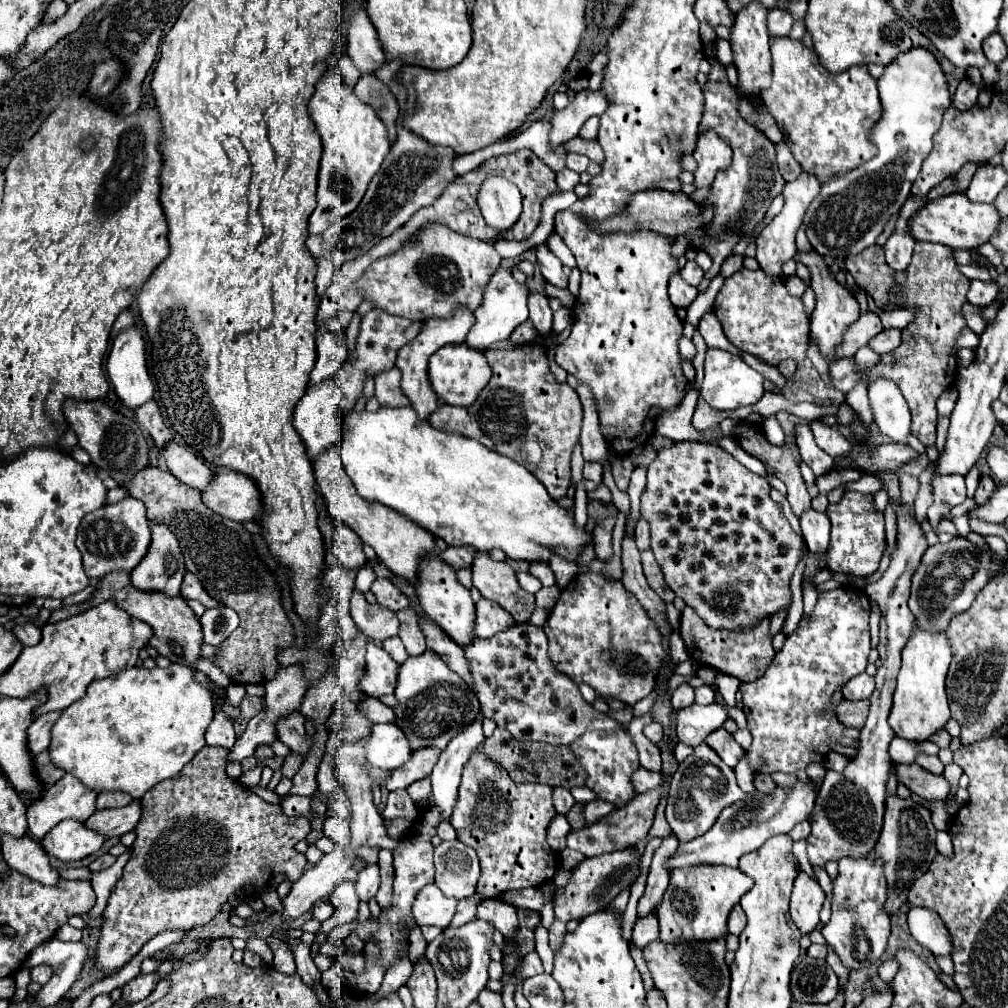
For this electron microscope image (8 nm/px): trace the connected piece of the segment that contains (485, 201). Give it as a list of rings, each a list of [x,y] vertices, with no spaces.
[[[492,176],[482,184],[478,204],[488,226],[496,230],[508,230],[516,224],[522,212],[522,196],[518,188],[498,176]]]

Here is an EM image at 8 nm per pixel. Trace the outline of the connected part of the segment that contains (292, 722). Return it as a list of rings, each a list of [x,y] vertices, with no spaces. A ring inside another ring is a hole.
[[[298,710],[296,712],[290,712],[290,714],[282,716],[276,722],[276,736],[286,746],[290,746],[292,752],[298,752],[298,754],[308,756],[310,746],[312,746],[312,738],[306,736],[304,722],[306,722],[306,716],[304,714],[300,714]]]

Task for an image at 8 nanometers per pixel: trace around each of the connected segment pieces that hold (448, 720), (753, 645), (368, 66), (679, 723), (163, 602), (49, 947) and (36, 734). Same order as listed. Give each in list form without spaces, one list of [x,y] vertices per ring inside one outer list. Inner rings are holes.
[[[426,650],[420,656],[408,658],[400,666],[398,686],[396,686],[396,698],[398,706],[396,712],[396,726],[406,732],[406,738],[410,740],[412,750],[424,748],[424,746],[436,746],[444,750],[448,742],[460,734],[462,728],[466,728],[474,718],[478,718],[480,704],[478,698],[472,694],[470,686],[454,674],[446,662],[434,654],[434,650]]]
[[[686,608],[686,610],[682,612],[680,634],[682,634],[684,642],[686,642],[686,650],[688,650],[690,658],[696,660],[698,664],[712,666],[712,668],[716,668],[716,670],[720,670],[720,672],[724,672],[724,674],[730,674],[730,676],[738,678],[740,682],[754,682],[754,680],[758,680],[758,678],[764,676],[764,672],[768,670],[768,666],[772,664],[774,654],[776,654],[776,652],[772,650],[772,636],[768,634],[768,624],[770,624],[770,620],[760,622],[760,624],[756,626],[756,630],[736,630],[736,632],[730,632],[730,630],[714,630],[714,628],[706,626],[706,624],[702,622],[702,618],[698,618],[698,614],[694,614],[694,610]]]
[[[364,10],[348,24],[348,54],[360,74],[374,74],[386,62],[378,34]]]
[[[692,704],[688,708],[682,708],[676,712],[676,732],[680,742],[688,746],[698,746],[704,742],[704,738],[724,724],[728,718],[726,710],[718,704]]]
[[[108,574],[106,578],[102,578],[102,584],[98,586],[98,590],[94,592],[90,600],[54,610],[50,622],[60,622],[70,616],[82,614],[92,604],[100,604],[108,598],[114,598],[120,608],[124,608],[134,618],[140,618],[142,622],[148,622],[152,626],[154,638],[150,640],[150,646],[156,648],[160,656],[166,656],[170,662],[186,662],[186,666],[192,666],[194,662],[200,660],[200,648],[204,644],[202,626],[200,626],[200,620],[194,616],[194,612],[188,608],[186,600],[182,596],[166,598],[166,594],[140,594],[138,590],[134,590],[134,586],[130,586],[130,574]]]
[[[52,938],[46,944],[38,946],[24,966],[32,968],[44,962],[54,968],[54,976],[40,988],[38,994],[34,994],[34,998],[40,1006],[54,1006],[60,998],[64,998],[68,988],[78,978],[86,962],[86,946],[82,942],[62,942],[58,938]]]
[[[62,710],[58,712],[48,712],[48,714],[40,714],[36,718],[36,722],[30,726],[28,730],[28,746],[34,754],[40,754],[42,750],[46,750],[50,746],[52,740],[52,726],[54,722],[62,716]]]

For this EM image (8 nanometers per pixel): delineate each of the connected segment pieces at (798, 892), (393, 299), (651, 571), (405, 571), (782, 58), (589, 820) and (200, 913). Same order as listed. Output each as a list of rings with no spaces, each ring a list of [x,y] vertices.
[[[800,872],[794,882],[792,900],[790,900],[790,916],[800,930],[800,946],[806,950],[810,946],[810,932],[820,922],[820,908],[824,904],[824,892],[816,880],[808,874]]]
[[[430,224],[418,232],[416,240],[404,244],[400,252],[376,260],[358,286],[374,308],[394,316],[420,322],[428,318],[450,318],[462,306],[474,312],[482,304],[484,288],[500,266],[500,260],[492,244],[466,238],[442,224]]]
[[[646,550],[646,554],[642,554],[642,566],[644,566],[644,574],[648,580],[648,586],[664,600],[664,602],[674,602],[674,592],[670,592],[670,588],[666,588],[660,566],[654,560],[652,550]]]
[[[334,442],[332,446],[328,446],[322,454],[318,454],[318,458],[314,458],[312,464],[314,464],[314,474],[316,474],[316,484],[322,496],[326,498],[328,514],[334,520],[348,524],[364,540],[364,544],[372,546],[376,556],[392,570],[392,574],[416,584],[420,558],[424,554],[436,552],[434,536],[428,530],[414,526],[414,522],[406,520],[406,516],[402,518],[402,514],[398,514],[396,510],[390,510],[382,506],[380,502],[370,502],[360,496],[350,484],[350,478],[342,466],[340,442]]]
[[[774,38],[770,40],[770,52],[772,52],[772,84],[768,90],[762,92],[762,102],[772,114],[772,118],[778,122],[780,130],[786,136],[786,144],[790,146],[796,162],[802,166],[804,172],[814,174],[820,184],[826,184],[834,174],[846,174],[876,154],[876,146],[872,146],[870,132],[874,124],[882,118],[882,102],[878,98],[876,80],[868,74],[866,66],[852,66],[842,74],[830,74],[824,70],[814,54],[814,50],[804,48],[800,40],[786,38]]]
[[[594,800],[594,802],[588,802],[586,808],[584,808],[584,816],[586,816],[586,826],[592,826],[594,822],[598,822],[602,816],[614,812],[618,806],[614,806],[612,802],[606,802],[606,800]]]
[[[204,746],[204,750],[200,750],[180,774],[166,782],[158,782],[154,790],[144,794],[144,814],[136,826],[134,850],[102,914],[102,936],[94,954],[98,970],[108,974],[118,972],[150,938],[164,930],[192,930],[208,924],[232,892],[238,892],[248,900],[252,894],[260,896],[276,874],[284,874],[290,882],[296,882],[302,876],[306,856],[296,852],[294,846],[310,834],[310,820],[284,816],[280,804],[264,802],[240,782],[230,780],[224,768],[226,750]]]

